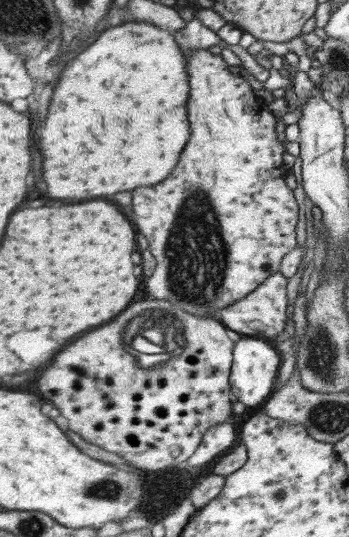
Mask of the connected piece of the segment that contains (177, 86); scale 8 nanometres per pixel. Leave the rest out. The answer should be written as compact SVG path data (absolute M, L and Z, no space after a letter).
M134 20L109 27L86 50L82 50L62 72L62 78L58 80L58 84L54 88L54 96L48 106L48 116L46 116L44 128L40 132L40 148L44 154L44 180L48 184L48 190L46 190L48 196L50 198L70 198L70 200L88 200L88 198L112 196L116 192L134 190L140 186L152 186L152 184L162 182L174 170L174 166L180 158L180 152L184 150L186 140L190 138L188 116L186 116L186 106L190 98L187 66L182 49L174 41L174 33L150 21Z

